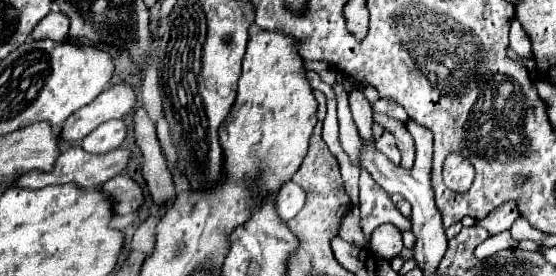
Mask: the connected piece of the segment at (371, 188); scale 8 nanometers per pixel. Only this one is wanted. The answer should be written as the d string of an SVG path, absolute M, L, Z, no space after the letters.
M362 171L360 175L360 227L369 243L372 231L382 225L392 223L398 229L412 229L410 221L398 213L390 195L374 183L374 179Z

